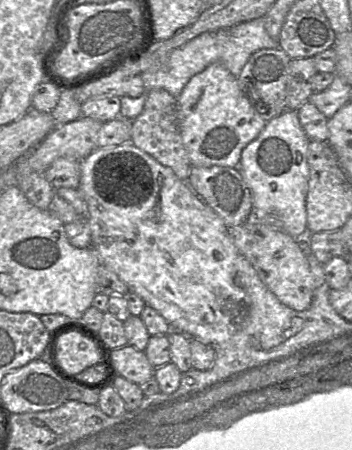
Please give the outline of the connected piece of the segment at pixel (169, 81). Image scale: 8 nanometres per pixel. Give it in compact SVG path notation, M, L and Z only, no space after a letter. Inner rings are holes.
M264 16L241 22L228 28L204 32L187 41L184 45L173 49L169 54L168 63L165 68L156 72L142 73L140 77L142 78L145 92L138 97L121 96L119 117L129 119L137 117L144 108L147 97L146 91L154 88L163 88L177 98L187 82L211 63L222 63L234 76L238 77L249 57L254 52L260 49L275 48L279 48L279 41L272 38L266 31Z

